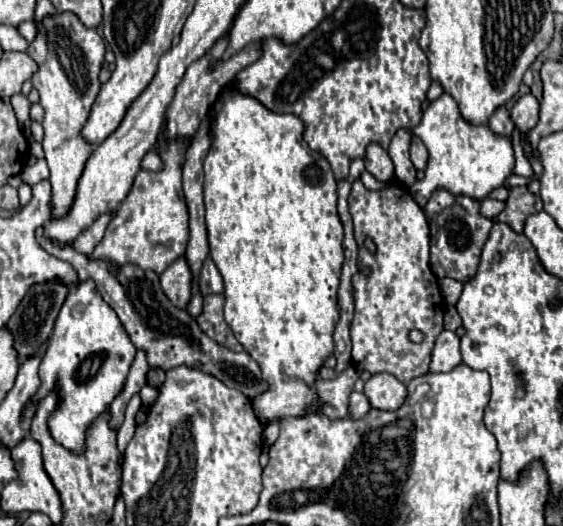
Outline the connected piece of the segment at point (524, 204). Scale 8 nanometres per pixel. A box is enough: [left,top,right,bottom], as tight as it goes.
[496,186,542,232]

